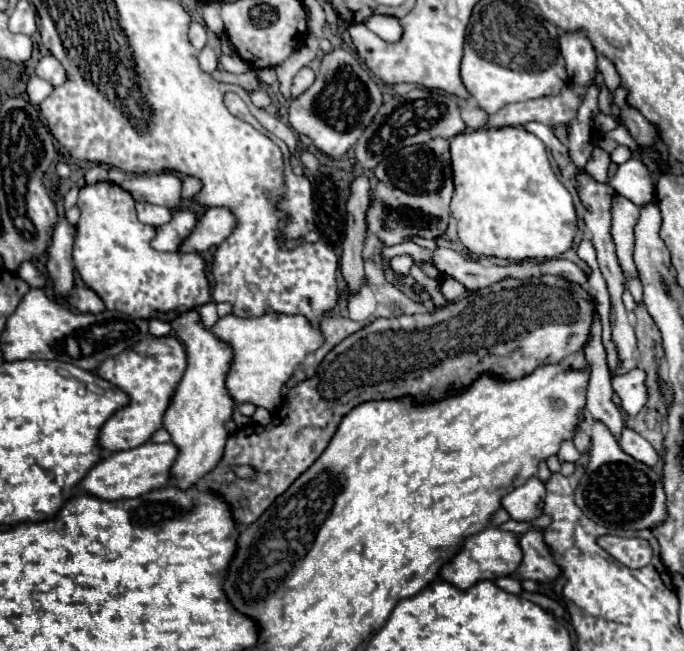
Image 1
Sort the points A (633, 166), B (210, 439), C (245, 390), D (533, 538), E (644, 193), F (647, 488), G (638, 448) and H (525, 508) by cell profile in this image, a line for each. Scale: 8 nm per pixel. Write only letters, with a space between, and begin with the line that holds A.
A E
B
C
D
F
G
H

